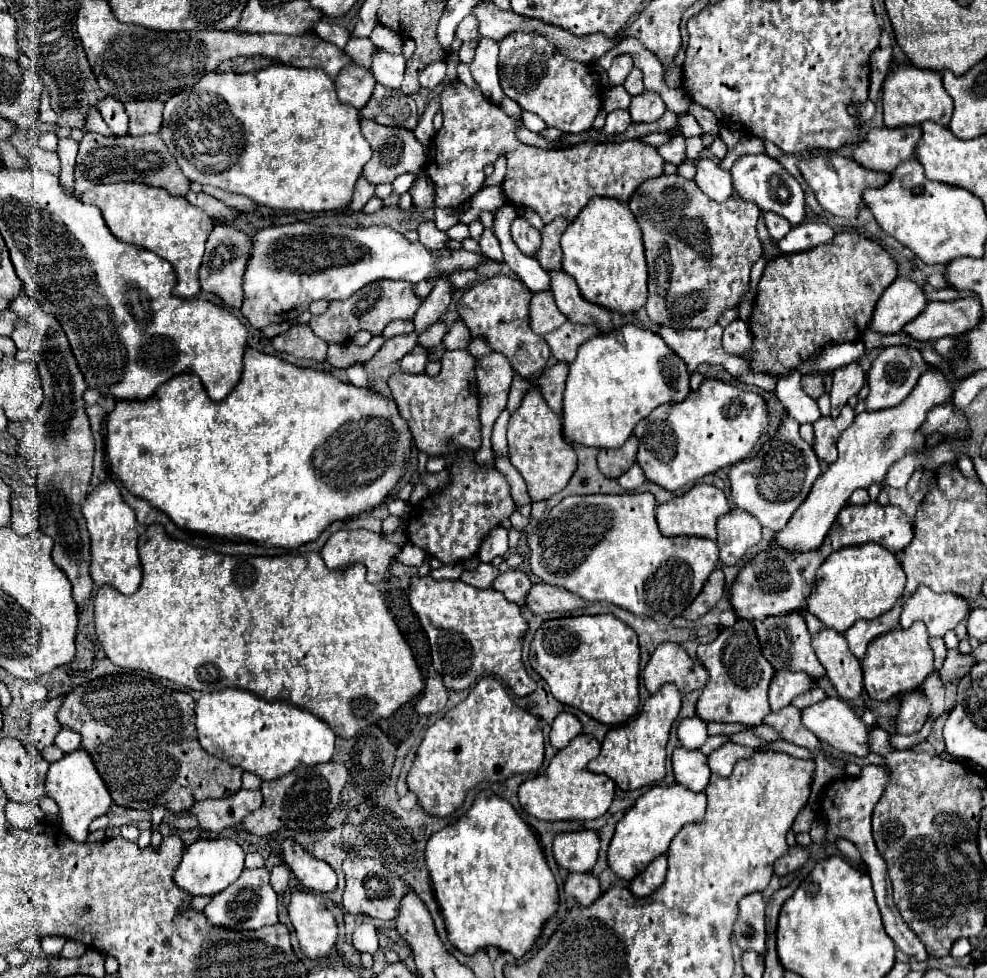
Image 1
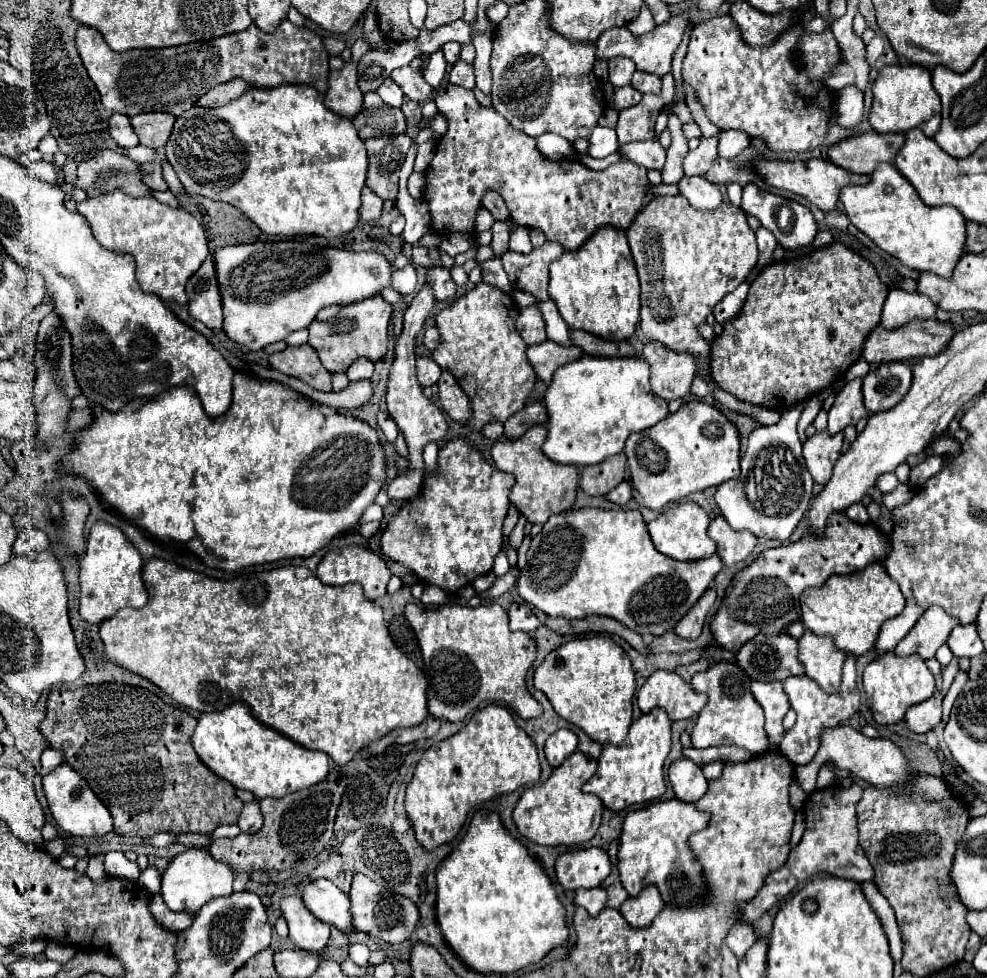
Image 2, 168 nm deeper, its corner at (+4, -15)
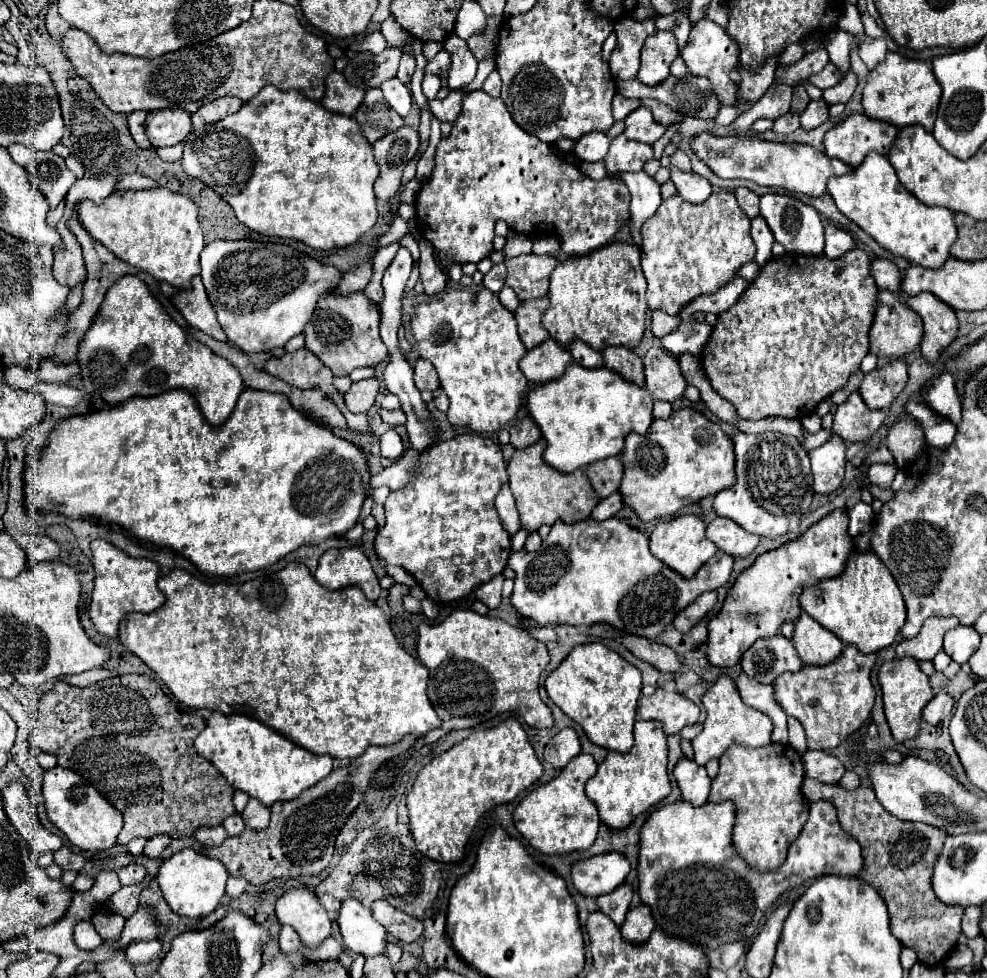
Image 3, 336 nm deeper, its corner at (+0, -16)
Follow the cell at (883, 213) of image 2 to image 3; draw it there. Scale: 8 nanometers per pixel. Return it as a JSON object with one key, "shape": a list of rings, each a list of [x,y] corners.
{"shape":[[[871,152],[861,168],[853,170],[853,176],[837,176],[827,184],[827,192],[833,196],[837,208],[853,220],[863,232],[867,232],[879,246],[889,250],[893,256],[905,258],[911,264],[923,268],[941,268],[951,256],[951,246],[957,240],[957,226],[949,208],[925,206],[921,200],[911,196],[897,180],[895,168],[887,156]]]}

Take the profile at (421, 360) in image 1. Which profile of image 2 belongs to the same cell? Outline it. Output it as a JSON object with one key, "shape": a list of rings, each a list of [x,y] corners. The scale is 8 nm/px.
{"shape":[[[421,357],[417,359],[417,379],[421,383],[421,387],[429,387],[435,385],[441,377],[441,367],[437,367],[437,363],[429,357]]]}

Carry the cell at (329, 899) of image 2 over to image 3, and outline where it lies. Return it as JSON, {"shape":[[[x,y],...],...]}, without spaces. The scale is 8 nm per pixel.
{"shape":[[[345,898],[337,912],[337,924],[343,936],[343,944],[363,956],[375,956],[385,952],[387,932],[377,924],[367,906],[359,900]]]}

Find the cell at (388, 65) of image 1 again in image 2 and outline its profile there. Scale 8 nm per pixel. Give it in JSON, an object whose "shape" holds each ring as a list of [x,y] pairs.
{"shape":[[[390,77],[381,83],[381,87],[377,89],[377,95],[391,107],[401,107],[405,97],[401,87],[397,87],[397,83],[393,83]]]}

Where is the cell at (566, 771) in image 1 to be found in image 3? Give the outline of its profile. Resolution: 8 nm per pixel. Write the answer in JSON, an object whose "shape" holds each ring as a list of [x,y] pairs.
{"shape":[[[591,754],[575,756],[557,778],[547,784],[537,786],[529,792],[513,812],[515,828],[523,834],[523,838],[543,854],[567,854],[575,850],[587,850],[597,838],[599,830],[599,812],[593,800],[585,794],[585,782],[593,778],[597,772],[597,762]]]}

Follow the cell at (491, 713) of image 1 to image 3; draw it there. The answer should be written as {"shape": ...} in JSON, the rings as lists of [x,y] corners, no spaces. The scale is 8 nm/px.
{"shape":[[[507,718],[493,728],[471,732],[469,738],[461,740],[447,752],[435,756],[417,774],[417,780],[407,796],[407,808],[409,808],[409,818],[411,818],[409,826],[411,826],[411,834],[415,838],[417,850],[437,862],[461,860],[463,848],[465,848],[477,820],[481,818],[481,814],[497,804],[513,802],[519,792],[527,790],[541,776],[543,776],[543,766],[541,766],[539,758],[535,756],[535,750],[527,738],[527,732],[521,728],[521,724],[515,718]]]}

